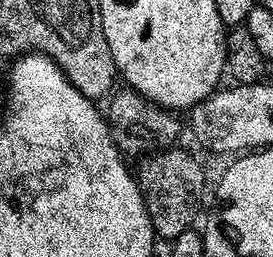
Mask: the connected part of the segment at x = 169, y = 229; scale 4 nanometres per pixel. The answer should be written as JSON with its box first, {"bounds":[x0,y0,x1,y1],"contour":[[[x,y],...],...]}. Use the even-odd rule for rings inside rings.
{"bounds":[135,147,205,239],"contour":[[[182,147],[162,149],[159,153],[150,153],[140,158],[135,176],[145,197],[145,206],[153,224],[154,234],[158,238],[172,239],[183,235],[183,231],[194,228],[197,208],[201,205],[201,196],[205,193],[205,169]]]}

